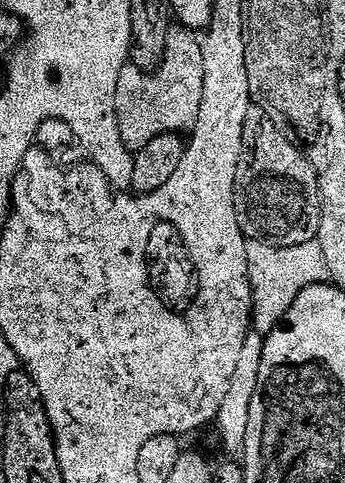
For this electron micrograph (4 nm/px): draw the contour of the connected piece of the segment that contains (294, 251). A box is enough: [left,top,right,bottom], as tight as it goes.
[248,239,328,333]

